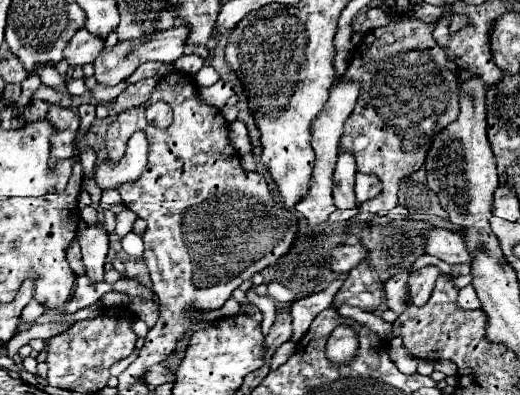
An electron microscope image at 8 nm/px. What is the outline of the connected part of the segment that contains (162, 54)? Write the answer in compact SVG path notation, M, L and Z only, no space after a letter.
M182 24L182 26L174 26L172 30L164 30L164 32L156 32L152 36L146 36L142 40L130 40L130 42L118 42L116 46L106 46L104 52L98 56L98 60L94 62L94 68L96 68L96 74L94 78L100 82L100 84L106 84L106 86L114 86L118 84L120 80L126 80L140 64L148 62L148 60L158 60L158 62L174 62L178 56L182 56L182 50L184 50L184 44L188 40L188 26Z

